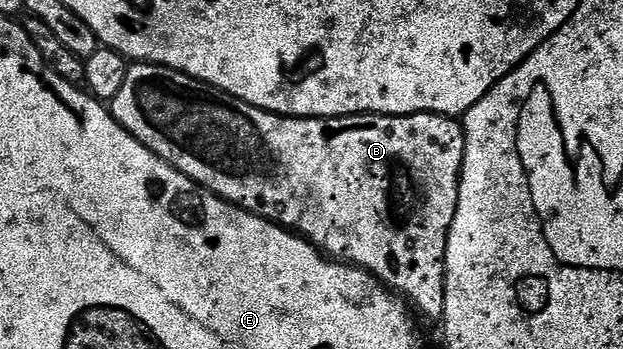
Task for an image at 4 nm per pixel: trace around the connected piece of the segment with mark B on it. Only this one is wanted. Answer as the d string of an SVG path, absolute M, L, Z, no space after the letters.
M135 62L127 65L124 84L120 92L108 104L110 115L117 120L133 138L140 140L156 156L160 156L172 168L184 172L191 180L198 183L208 192L234 206L240 206L249 214L267 218L285 230L301 234L307 242L322 251L327 258L336 262L345 262L366 270L373 278L378 279L388 290L401 296L419 315L426 318L441 319L446 303L446 249L448 232L456 216L458 203L458 185L464 164L466 137L458 118L447 118L444 114L349 114L343 118L287 118L285 114L270 114L267 110L256 108L242 102L231 94L189 78L179 70L170 70L166 66L155 66L153 62Z

